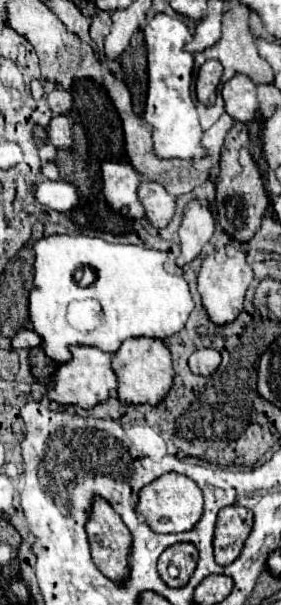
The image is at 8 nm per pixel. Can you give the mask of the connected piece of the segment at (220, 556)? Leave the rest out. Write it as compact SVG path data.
M228 506L220 510L214 534L214 556L220 566L228 566L240 556L244 540L248 538L248 532L252 532L252 524L254 516L244 506Z

